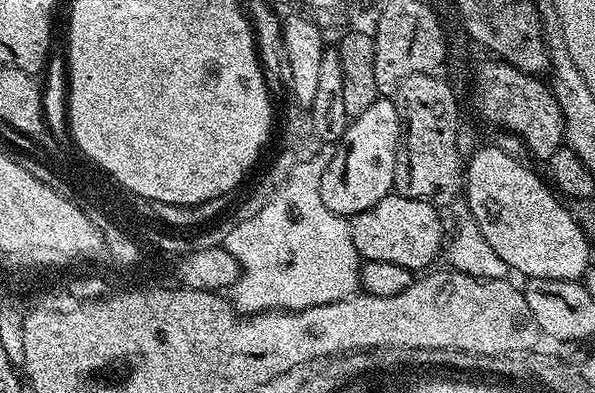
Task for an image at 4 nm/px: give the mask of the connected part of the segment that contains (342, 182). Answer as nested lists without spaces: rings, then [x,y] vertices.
[[[377,98],[358,118],[348,121],[348,128],[335,145],[332,161],[322,174],[322,202],[334,210],[334,214],[357,216],[362,210],[370,210],[392,191],[396,151],[400,149],[400,119],[396,101]]]

